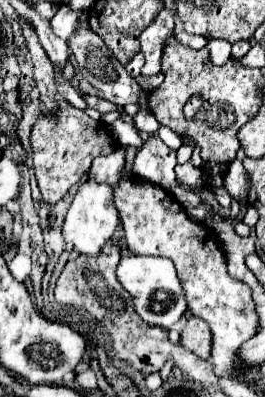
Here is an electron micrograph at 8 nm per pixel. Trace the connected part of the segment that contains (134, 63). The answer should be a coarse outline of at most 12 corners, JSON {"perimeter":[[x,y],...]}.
{"perimeter":[[138,52],[126,66],[133,77],[141,74],[145,63],[142,52]]}

